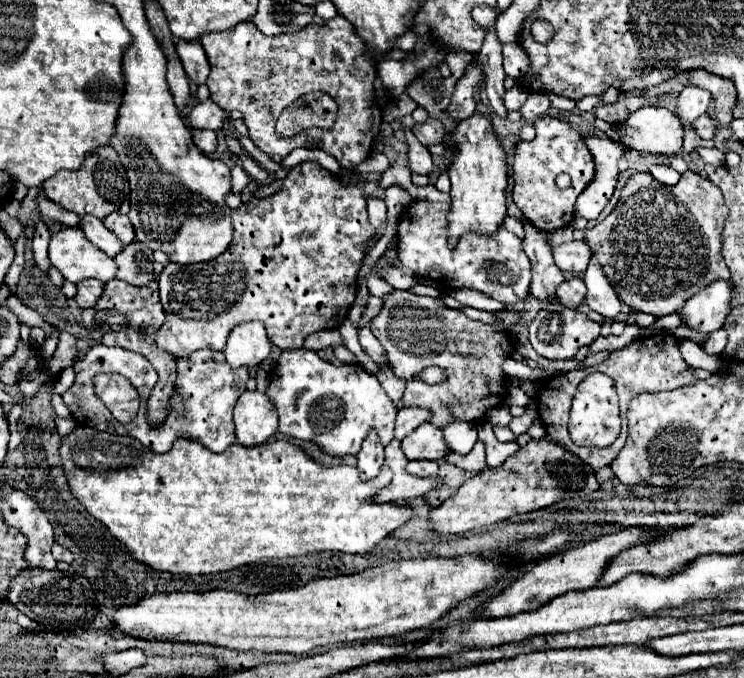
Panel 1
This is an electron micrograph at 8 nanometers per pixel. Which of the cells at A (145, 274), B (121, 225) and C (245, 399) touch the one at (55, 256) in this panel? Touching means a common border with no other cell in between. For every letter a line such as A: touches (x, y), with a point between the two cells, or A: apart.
A: touches (116, 268)
B: apart
C: apart

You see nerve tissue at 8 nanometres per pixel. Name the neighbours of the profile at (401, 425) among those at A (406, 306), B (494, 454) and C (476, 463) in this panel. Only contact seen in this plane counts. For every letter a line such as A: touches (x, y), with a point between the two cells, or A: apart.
A: touches (420, 407)
B: apart
C: apart

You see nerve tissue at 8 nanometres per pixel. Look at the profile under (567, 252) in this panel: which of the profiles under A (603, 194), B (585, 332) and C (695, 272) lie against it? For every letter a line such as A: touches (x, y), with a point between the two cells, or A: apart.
A: apart
B: apart
C: touches (588, 246)

